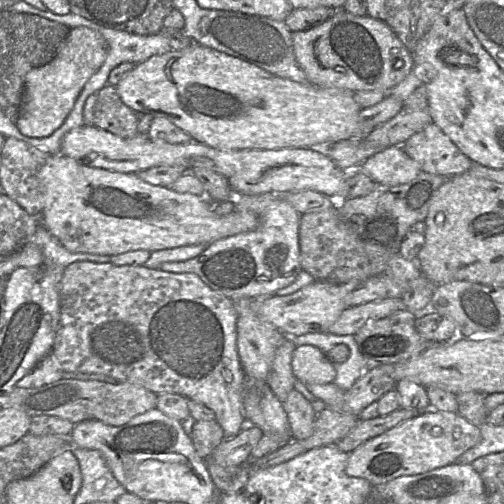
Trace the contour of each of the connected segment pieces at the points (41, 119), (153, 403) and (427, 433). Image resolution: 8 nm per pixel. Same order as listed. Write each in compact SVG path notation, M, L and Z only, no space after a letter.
M83 26L72 28L55 58L26 75L23 100L16 119L19 131L28 137L43 138L60 128L87 81L105 62L108 50L109 45L100 33Z
M62 378L36 388L15 387L8 393L8 405L24 411L30 417L56 416L69 420L73 424L85 420L99 420L112 426L122 425L139 414L157 408L157 400L157 393L133 383L112 384L70 378Z
M427 409L350 452L345 471L347 475L365 479L374 486L453 464L480 440L480 429L458 413Z

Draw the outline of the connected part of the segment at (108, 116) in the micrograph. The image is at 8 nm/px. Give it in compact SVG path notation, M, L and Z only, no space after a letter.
M108 83L96 94L98 100L95 105L93 126L127 139L139 134L137 113L122 102L115 86Z

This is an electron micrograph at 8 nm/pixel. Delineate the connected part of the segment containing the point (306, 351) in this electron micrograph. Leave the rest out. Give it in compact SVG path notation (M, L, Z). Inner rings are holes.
M308 344L295 347L291 367L296 380L305 385L333 383L336 377L335 365L326 353Z

